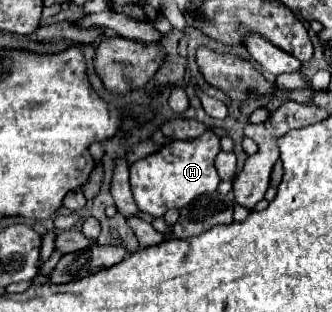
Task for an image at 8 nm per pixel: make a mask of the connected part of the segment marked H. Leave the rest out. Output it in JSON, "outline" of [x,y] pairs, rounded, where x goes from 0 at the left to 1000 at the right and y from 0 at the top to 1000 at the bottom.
{"outline":[[[614,420],[602,439],[572,452],[512,452],[482,484],[416,510],[392,529],[392,593],[404,644],[428,683],[488,696],[512,670],[548,670],[584,631],[608,619],[645,619],[663,567],[645,535],[645,503],[663,484],[663,439],[639,420]]]}

